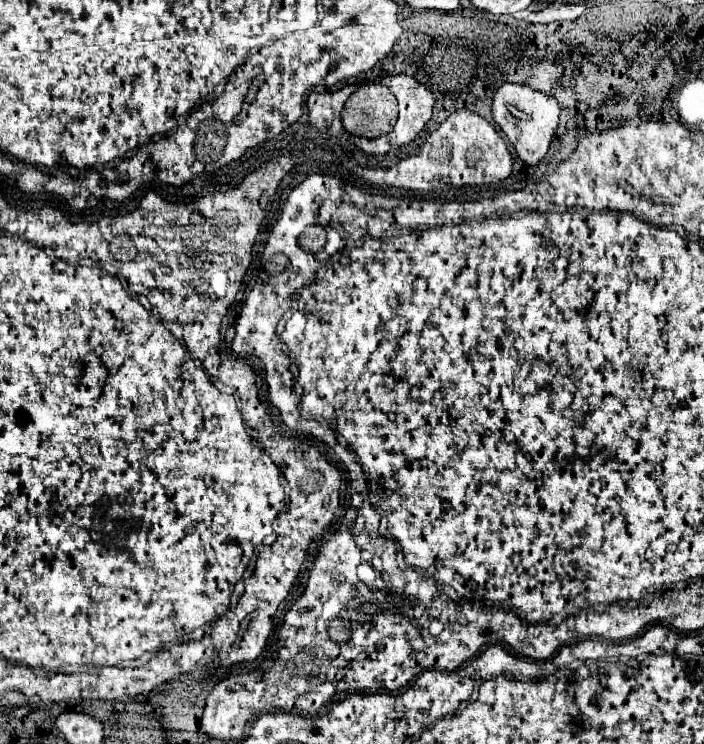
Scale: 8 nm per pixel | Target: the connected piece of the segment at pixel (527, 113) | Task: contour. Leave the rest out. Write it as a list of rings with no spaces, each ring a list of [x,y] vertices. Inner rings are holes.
[[[503,84],[493,94],[493,120],[509,138],[517,156],[529,166],[539,164],[547,154],[559,122],[559,110],[561,108],[555,98],[535,92],[529,86],[521,86],[521,84]]]

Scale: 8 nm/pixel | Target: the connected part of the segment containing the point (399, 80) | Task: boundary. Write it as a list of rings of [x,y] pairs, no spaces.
[[[399,74],[399,76],[387,76],[385,86],[391,88],[391,92],[399,100],[399,118],[395,128],[389,134],[395,134],[395,142],[411,140],[415,138],[423,126],[431,120],[435,98],[431,90],[421,86],[415,78]]]

